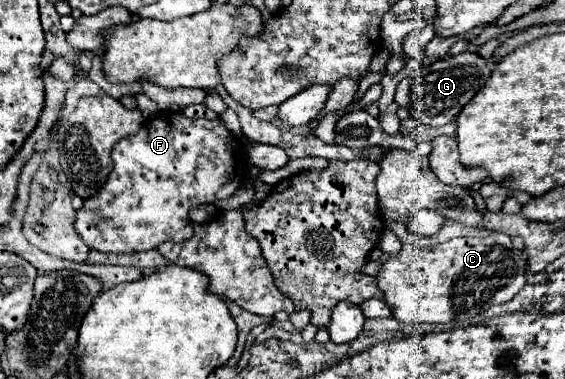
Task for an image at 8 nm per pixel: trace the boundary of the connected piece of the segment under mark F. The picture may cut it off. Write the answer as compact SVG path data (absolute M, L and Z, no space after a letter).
M161 111L137 135L117 141L111 159L115 167L109 181L75 219L81 239L101 253L139 253L165 241L187 241L193 235L189 209L231 197L245 177L237 139L219 119L189 119L173 111Z

